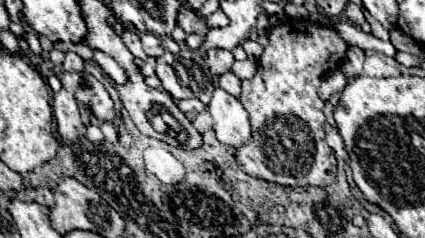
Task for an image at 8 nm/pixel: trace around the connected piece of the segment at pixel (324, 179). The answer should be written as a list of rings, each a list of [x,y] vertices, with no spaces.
[[[285,21],[283,25],[277,25],[269,33],[269,45],[265,47],[263,55],[257,61],[257,73],[253,79],[243,81],[243,93],[239,101],[249,113],[253,139],[251,143],[237,149],[235,159],[251,177],[271,181],[283,187],[327,187],[335,181],[337,175],[337,161],[333,149],[325,143],[325,115],[323,107],[325,103],[319,99],[317,89],[321,85],[321,79],[327,71],[333,71],[341,65],[349,45],[339,37],[339,33],[331,27],[315,25],[313,21]]]

